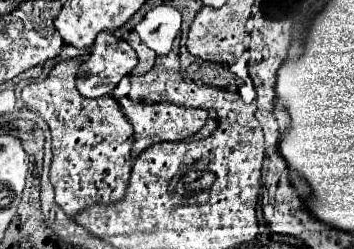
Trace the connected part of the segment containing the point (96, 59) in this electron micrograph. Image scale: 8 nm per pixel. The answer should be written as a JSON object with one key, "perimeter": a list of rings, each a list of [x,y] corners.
{"perimeter":[[[99,33],[87,61],[77,71],[77,91],[83,97],[111,95],[115,85],[137,65],[133,47],[113,33]]]}

